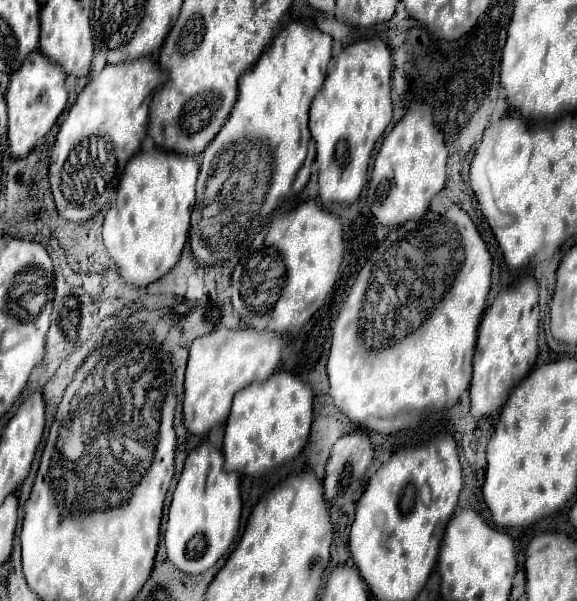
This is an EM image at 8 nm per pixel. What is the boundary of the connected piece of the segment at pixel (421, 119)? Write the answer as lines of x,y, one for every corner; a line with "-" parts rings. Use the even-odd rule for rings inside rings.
411,102
405,116
385,136
373,162
371,184
367,190
367,202
373,216
383,226
397,226
409,220
419,220
427,212
431,198
445,186
447,158
449,150
445,146
443,134
433,124
431,108
421,102

